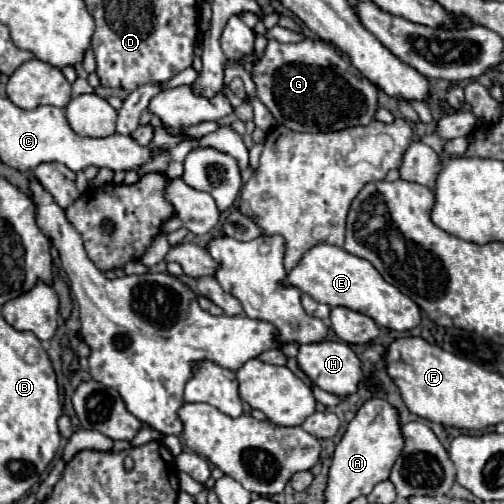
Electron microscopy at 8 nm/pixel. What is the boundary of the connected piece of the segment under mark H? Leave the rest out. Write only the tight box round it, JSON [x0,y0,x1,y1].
[297,341,361,397]

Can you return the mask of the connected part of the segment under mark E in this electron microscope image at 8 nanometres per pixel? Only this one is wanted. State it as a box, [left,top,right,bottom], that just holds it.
[283,243,421,331]

